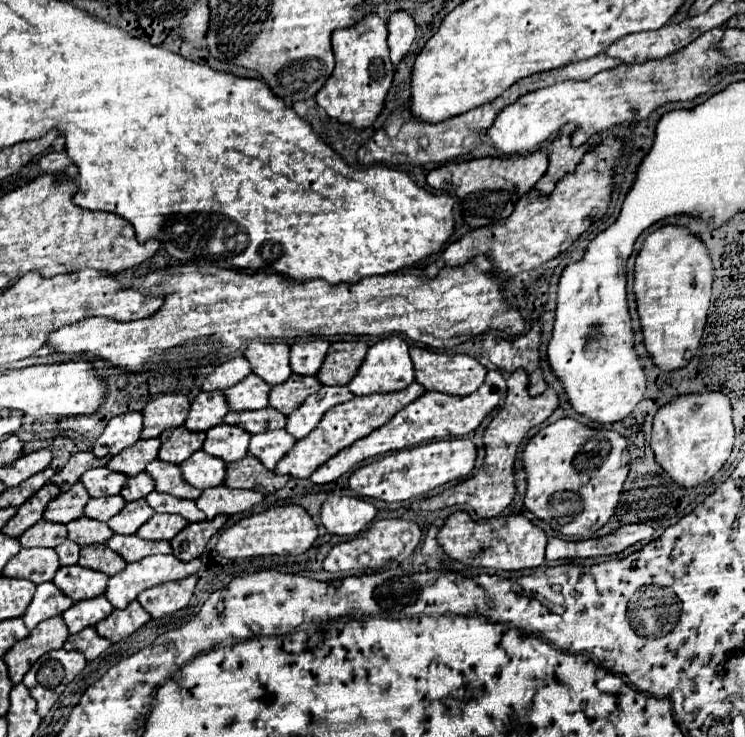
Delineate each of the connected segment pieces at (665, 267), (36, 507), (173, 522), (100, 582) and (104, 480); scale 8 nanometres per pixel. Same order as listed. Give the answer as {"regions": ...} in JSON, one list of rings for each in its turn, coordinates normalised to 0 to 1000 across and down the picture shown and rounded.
{"regions":[[[[895,305],[885,313],[877,313],[852,354],[852,406],[855,406],[855,425],[860,433],[860,449],[863,449],[863,468],[874,484],[874,490],[887,503],[906,503],[919,498],[925,493],[941,465],[944,446],[949,438],[949,422],[952,422],[952,403],[954,403],[954,384],[957,384],[957,357],[954,349],[941,330],[938,322],[928,319],[919,308],[903,308]]],[[[68,655],[58,658],[42,677],[36,677],[20,696],[20,701],[12,704],[12,710],[1,718],[4,726],[26,729],[31,720],[44,715],[50,707],[55,707],[55,699],[68,677],[74,677],[82,666],[77,661],[68,661]]],[[[208,696],[200,710],[195,710],[187,720],[184,720],[184,729],[189,731],[197,731],[197,734],[230,734],[243,718],[248,718],[251,707],[243,704],[240,699],[216,699],[216,696]]],[[[109,767],[82,769],[71,783],[71,791],[98,815],[111,815],[138,807],[144,788],[146,788],[144,780],[136,780],[133,775],[117,775]]],[[[144,634],[119,636],[109,645],[109,655],[117,664],[119,674],[144,674],[144,672],[160,672],[165,655],[170,653],[168,645],[157,645],[154,639],[146,639]]]]}

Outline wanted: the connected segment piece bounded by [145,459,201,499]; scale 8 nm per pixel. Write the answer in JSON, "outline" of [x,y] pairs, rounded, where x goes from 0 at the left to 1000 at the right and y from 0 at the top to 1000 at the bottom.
{"outline":[[[208,623],[197,631],[195,639],[208,653],[208,666],[213,666],[213,669],[224,669],[238,677],[264,677],[270,672],[267,664],[262,664],[246,653],[240,631]]]}

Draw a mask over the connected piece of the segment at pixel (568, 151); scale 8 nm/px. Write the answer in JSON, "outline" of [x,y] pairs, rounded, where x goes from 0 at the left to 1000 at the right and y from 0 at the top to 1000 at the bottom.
{"outline":[[[766,167],[753,172],[750,183],[745,186],[745,191],[737,202],[737,229],[721,246],[718,256],[737,265],[756,237],[772,235],[772,229],[780,221],[783,210],[791,205],[791,199],[766,199],[766,183],[769,183],[772,175],[774,175],[774,170],[766,170]]]}

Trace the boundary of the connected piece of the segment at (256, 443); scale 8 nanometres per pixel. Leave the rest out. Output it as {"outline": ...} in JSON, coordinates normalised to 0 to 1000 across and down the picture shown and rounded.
{"outline":[[[358,585],[350,590],[340,590],[334,601],[334,615],[345,620],[361,639],[369,636],[372,626],[396,604],[396,596],[383,585]]]}

